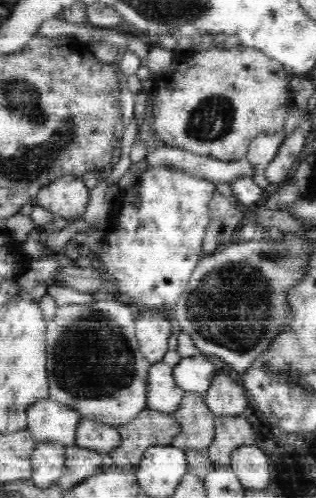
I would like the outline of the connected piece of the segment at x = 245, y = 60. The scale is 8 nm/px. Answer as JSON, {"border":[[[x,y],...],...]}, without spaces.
{"border":[[[235,46],[234,48],[224,47],[209,47],[206,50],[200,52],[188,51],[185,54],[181,54],[174,63],[171,64],[166,70],[161,73],[156,73],[152,77],[153,89],[152,100],[153,106],[151,113],[153,114],[153,124],[156,135],[164,141],[165,146],[181,148],[193,152],[194,154],[206,155],[221,161],[235,161],[244,157],[248,151],[248,145],[250,141],[257,137],[257,135],[273,135],[281,132],[283,125],[285,125],[285,115],[289,111],[289,105],[291,105],[291,89],[289,89],[289,83],[291,83],[292,74],[285,71],[285,68],[274,59],[271,59],[268,55],[265,55],[257,48]]]}

